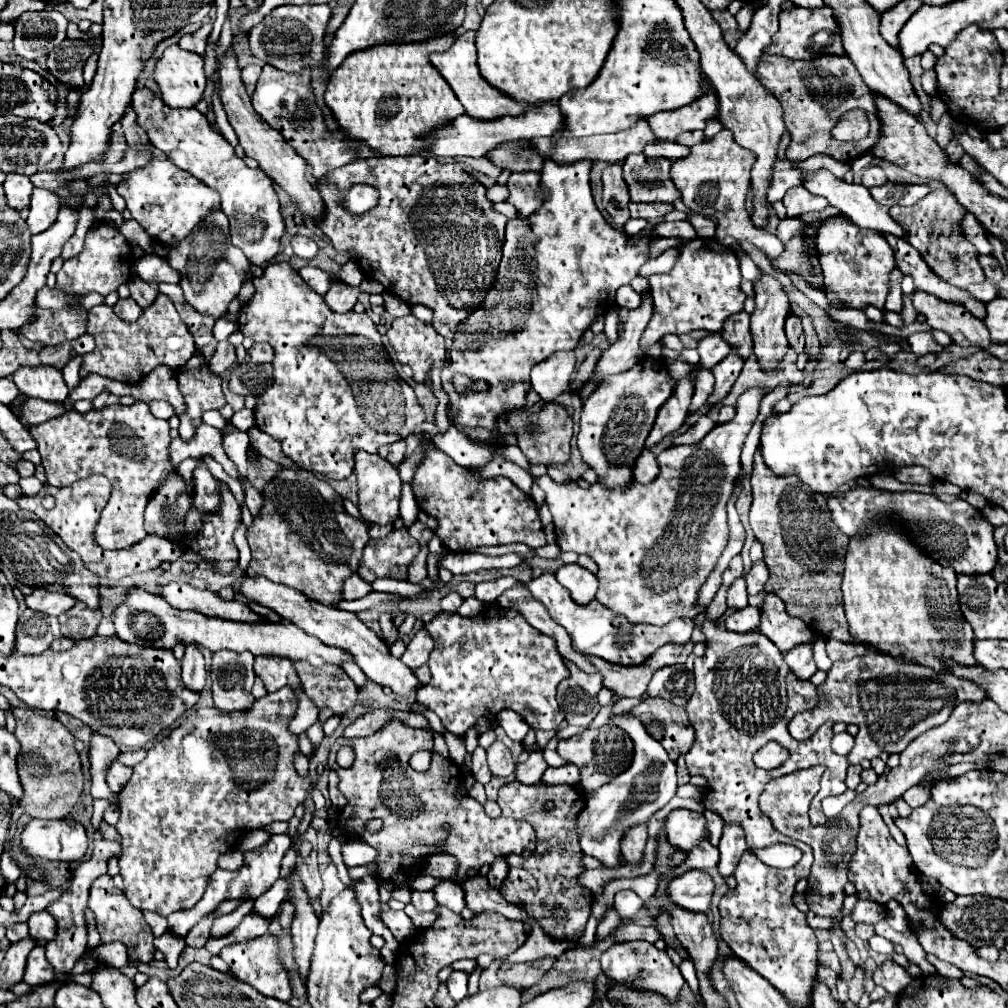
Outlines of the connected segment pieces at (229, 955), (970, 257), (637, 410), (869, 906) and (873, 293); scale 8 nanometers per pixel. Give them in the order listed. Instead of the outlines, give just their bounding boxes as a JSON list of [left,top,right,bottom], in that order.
[[219,936,291,1002],[889,188,985,288],[577,356,677,488],[851,900,885,924],[817,218,895,310]]

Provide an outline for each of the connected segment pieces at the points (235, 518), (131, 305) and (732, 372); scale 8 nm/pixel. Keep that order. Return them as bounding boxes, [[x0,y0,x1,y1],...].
[[189,484,241,576],[113,298,141,322],[707,350,743,406]]

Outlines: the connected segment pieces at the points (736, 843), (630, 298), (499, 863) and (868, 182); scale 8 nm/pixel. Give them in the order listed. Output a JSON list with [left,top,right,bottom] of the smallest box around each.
[[717,824,747,878],[617,286,641,308],[489,856,507,888],[861,166,887,188]]

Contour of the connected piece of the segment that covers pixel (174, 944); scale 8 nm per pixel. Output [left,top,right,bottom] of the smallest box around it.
[155,932,185,968]

